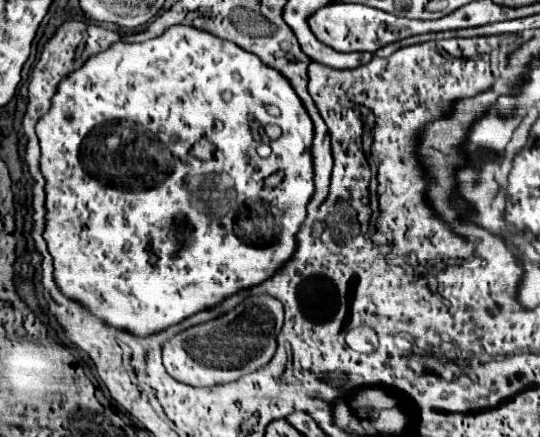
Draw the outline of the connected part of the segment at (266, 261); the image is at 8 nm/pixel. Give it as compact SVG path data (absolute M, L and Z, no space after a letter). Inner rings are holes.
M173 25L169 27L163 35L143 41L143 43L127 43L127 41L117 41L113 45L109 45L105 51L91 55L81 69L69 73L65 79L61 79L57 93L51 99L51 109L49 113L45 113L39 121L37 121L37 137L39 137L39 147L41 147L41 175L45 177L45 207L47 207L47 215L45 215L45 241L47 241L47 249L53 257L53 265L55 265L55 283L61 289L61 293L71 299L77 301L79 305L83 305L93 317L101 319L103 323L107 323L113 329L121 329L127 333L133 333L137 337L151 337L171 325L177 325L181 321L185 321L187 317L207 311L215 305L221 305L227 297L239 293L239 291L247 291L253 285L261 285L263 281L271 279L277 271L281 271L281 267L285 263L289 263L297 251L297 233L301 231L301 227L305 225L307 219L307 203L311 201L313 193L315 193L315 183L313 183L313 121L303 105L303 101L299 99L299 95L295 93L295 89L291 87L291 83L273 67L265 65L257 55L253 53L245 53L245 49L239 49L239 45L235 45L233 41L225 41L219 39L207 31L189 27L189 25ZM267 107L277 107L279 115L271 115L267 111ZM219 119L223 121L223 129L215 129L213 121ZM259 121L259 125L269 125L275 123L281 127L281 137L279 139L269 139L269 147L273 149L269 163L273 163L271 171L273 175L281 175L281 181L271 187L265 189L265 181L263 181L263 159L255 153L253 149L253 123ZM207 139L215 143L215 159L213 161L201 161L197 159L191 149L197 141ZM245 153L251 153L253 157L253 167L257 173L249 173L249 159L245 157ZM211 175L211 185L201 185L195 183L195 179L209 179Z

